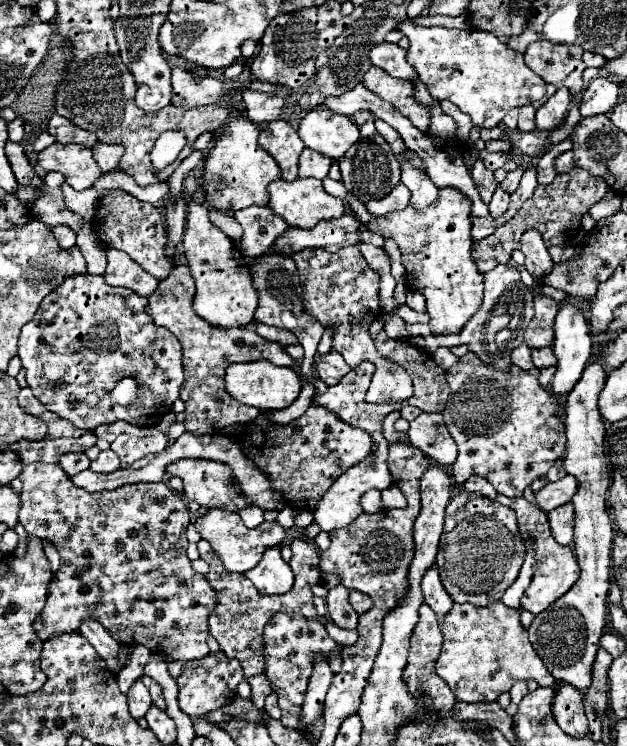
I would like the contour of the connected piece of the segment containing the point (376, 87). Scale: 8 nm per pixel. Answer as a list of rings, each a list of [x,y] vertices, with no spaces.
[[[370,68],[364,74],[362,84],[372,90],[374,94],[378,94],[382,100],[388,100],[390,104],[394,104],[394,108],[404,114],[406,118],[410,118],[410,122],[420,130],[420,132],[428,132],[428,124],[430,124],[430,112],[426,106],[420,106],[414,100],[414,84],[410,80],[398,80],[392,78],[390,74],[386,74],[380,68]]]

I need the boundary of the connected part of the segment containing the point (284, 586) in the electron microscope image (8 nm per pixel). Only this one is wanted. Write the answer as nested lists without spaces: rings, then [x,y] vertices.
[[[278,548],[266,550],[258,566],[254,566],[254,570],[248,570],[244,576],[252,580],[252,584],[260,594],[268,594],[268,596],[284,594],[292,590],[294,584],[292,568],[280,558]]]

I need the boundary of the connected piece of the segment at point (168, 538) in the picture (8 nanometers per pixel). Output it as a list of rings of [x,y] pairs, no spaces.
[[[44,462],[26,464],[20,480],[24,486],[20,492],[22,506],[18,520],[28,534],[52,542],[62,558],[60,570],[48,588],[46,606],[34,622],[34,630],[42,642],[56,634],[75,632],[83,620],[92,618],[100,622],[122,646],[130,648],[142,644],[158,654],[168,664],[172,678],[180,676],[186,662],[210,654],[206,644],[210,634],[208,616],[216,608],[218,600],[206,578],[190,566],[186,556],[186,526],[190,524],[190,514],[184,500],[174,490],[164,482],[138,482],[120,486],[112,492],[90,494],[76,488],[58,464]]]

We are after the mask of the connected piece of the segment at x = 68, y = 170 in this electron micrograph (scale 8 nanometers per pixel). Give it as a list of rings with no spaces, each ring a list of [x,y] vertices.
[[[52,144],[38,154],[38,164],[50,172],[62,172],[74,190],[86,190],[100,178],[92,150],[80,144]]]

